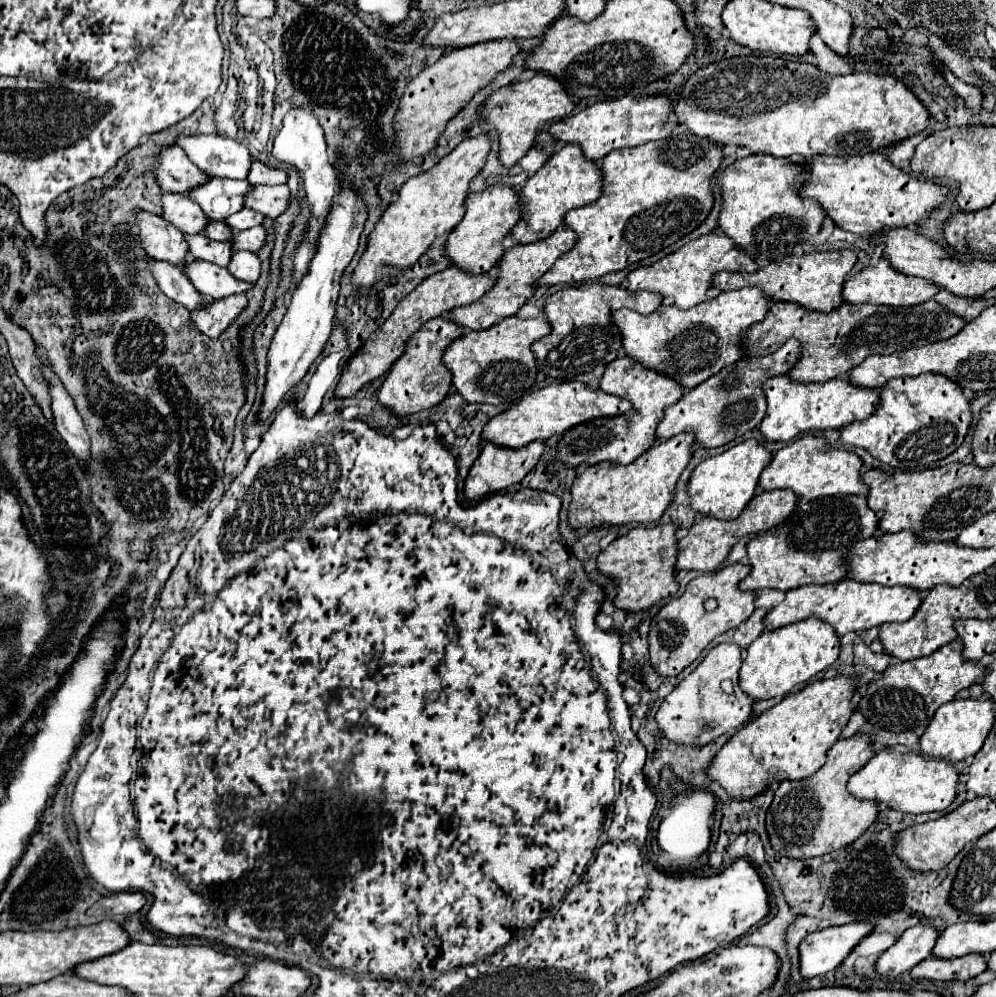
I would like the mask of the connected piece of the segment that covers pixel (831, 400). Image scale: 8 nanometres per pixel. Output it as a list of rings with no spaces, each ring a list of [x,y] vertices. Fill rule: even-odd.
[[[787,375],[771,377],[763,383],[767,399],[767,415],[763,417],[759,431],[767,441],[791,441],[801,433],[817,433],[825,429],[841,429],[847,423],[867,419],[879,399],[879,389],[859,389],[847,379],[831,379],[825,383],[795,383]]]

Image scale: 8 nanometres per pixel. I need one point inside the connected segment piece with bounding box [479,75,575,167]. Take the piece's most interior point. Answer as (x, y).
(518, 111)

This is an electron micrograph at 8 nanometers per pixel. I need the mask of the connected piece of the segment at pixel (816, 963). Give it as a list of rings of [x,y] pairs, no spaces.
[[[849,923],[809,933],[799,945],[799,967],[805,979],[839,967],[851,949],[871,933],[871,923]]]

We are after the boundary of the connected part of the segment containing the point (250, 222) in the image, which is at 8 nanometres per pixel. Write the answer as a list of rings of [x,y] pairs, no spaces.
[[[241,209],[241,211],[237,211],[235,215],[231,215],[231,217],[225,219],[225,223],[227,223],[233,231],[243,231],[243,229],[261,225],[261,221],[263,221],[263,215],[259,215],[259,213],[253,211],[253,209]]]

